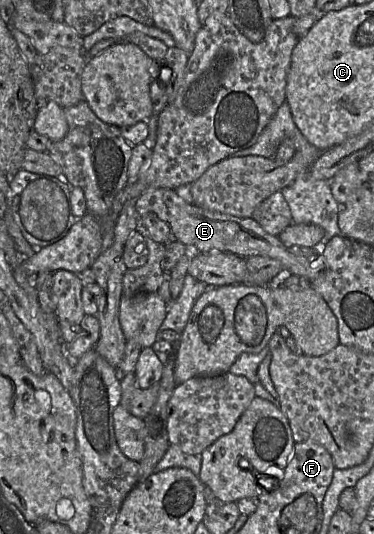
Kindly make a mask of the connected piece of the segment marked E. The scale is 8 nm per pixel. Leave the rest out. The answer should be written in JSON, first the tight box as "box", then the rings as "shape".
{"box":[135,188,321,282],"shape":[[[155,188],[140,195],[135,201],[139,216],[154,213],[168,224],[172,239],[183,243],[194,253],[224,252],[248,258],[267,256],[278,260],[285,273],[301,276],[308,282],[316,277],[319,270],[313,270],[311,264],[321,256],[321,246],[286,247],[278,237],[264,231],[253,218],[238,218],[216,211],[202,209],[195,204],[188,204],[174,190]]]}

